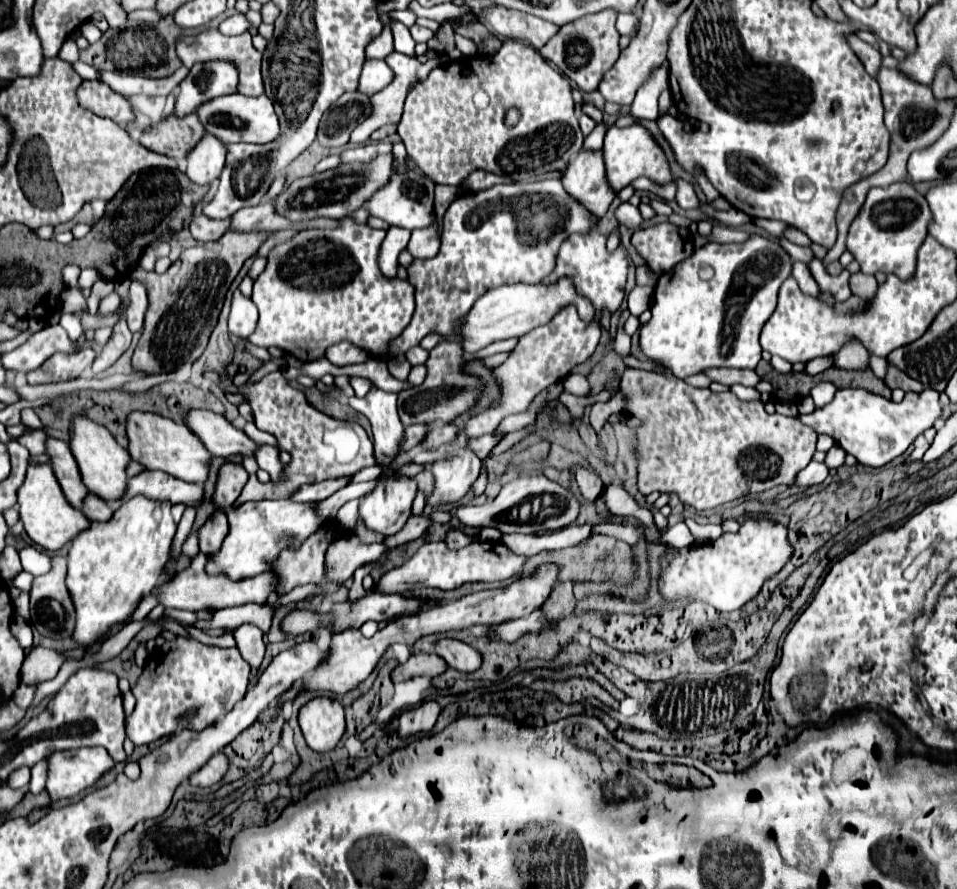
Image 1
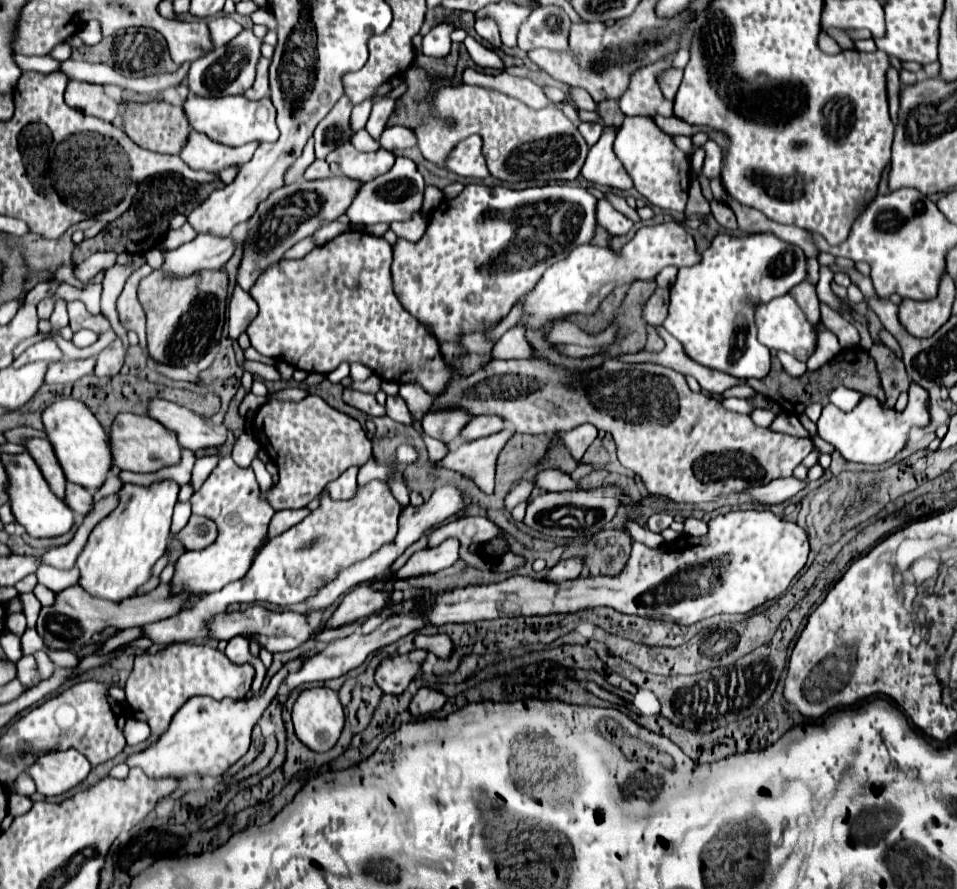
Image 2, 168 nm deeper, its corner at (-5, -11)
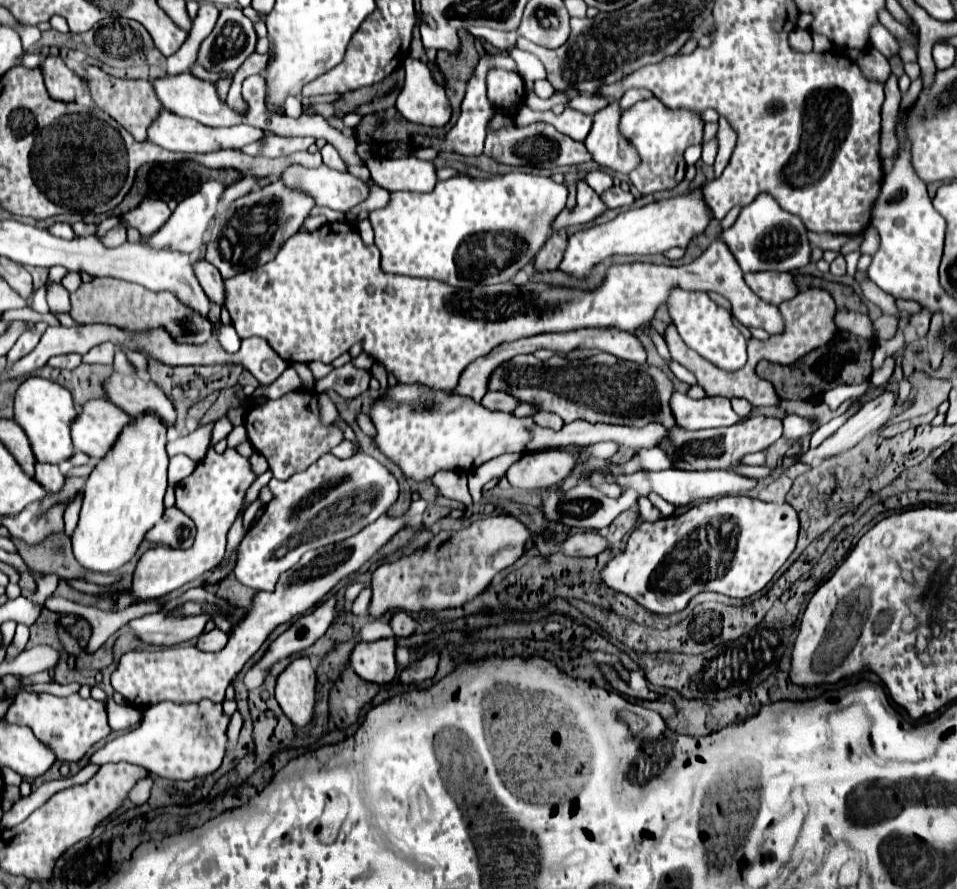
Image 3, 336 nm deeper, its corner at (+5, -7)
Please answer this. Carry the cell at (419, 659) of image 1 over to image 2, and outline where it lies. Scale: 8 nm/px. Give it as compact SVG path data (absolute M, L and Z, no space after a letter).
M412 650L408 654L400 654L394 658L384 658L374 674L374 680L378 688L384 694L402 694L410 680L416 676L418 666L422 664L426 652L424 650Z

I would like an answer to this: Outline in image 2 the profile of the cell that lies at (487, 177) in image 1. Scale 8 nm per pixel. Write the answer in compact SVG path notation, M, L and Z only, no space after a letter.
M468 136L466 140L458 142L450 150L450 156L446 156L446 168L458 176L486 178L490 172L486 168L486 160L482 156L482 138Z

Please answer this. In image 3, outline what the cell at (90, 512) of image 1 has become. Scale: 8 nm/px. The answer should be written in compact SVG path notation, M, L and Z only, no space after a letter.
M36 464L36 480L52 494L58 494L64 488L64 474L54 464Z

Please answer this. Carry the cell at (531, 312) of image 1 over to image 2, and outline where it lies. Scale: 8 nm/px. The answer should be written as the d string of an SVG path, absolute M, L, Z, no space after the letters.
M674 220L638 228L634 238L620 250L596 244L578 246L566 260L548 268L536 288L526 294L524 316L528 316L528 328L540 328L544 322L564 318L572 312L592 314L616 286L632 284L634 280L652 280L666 266L682 268L692 266L698 260L700 254L696 252L694 238Z

